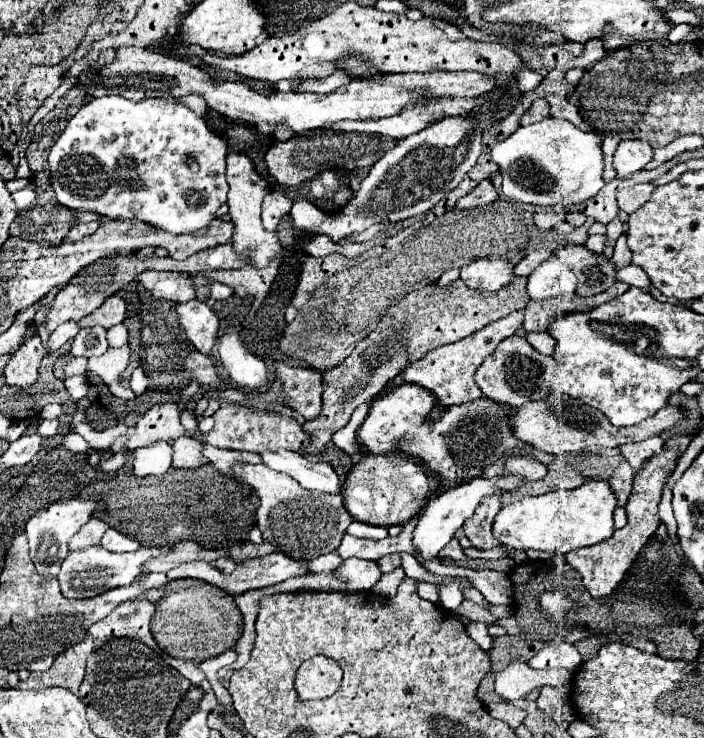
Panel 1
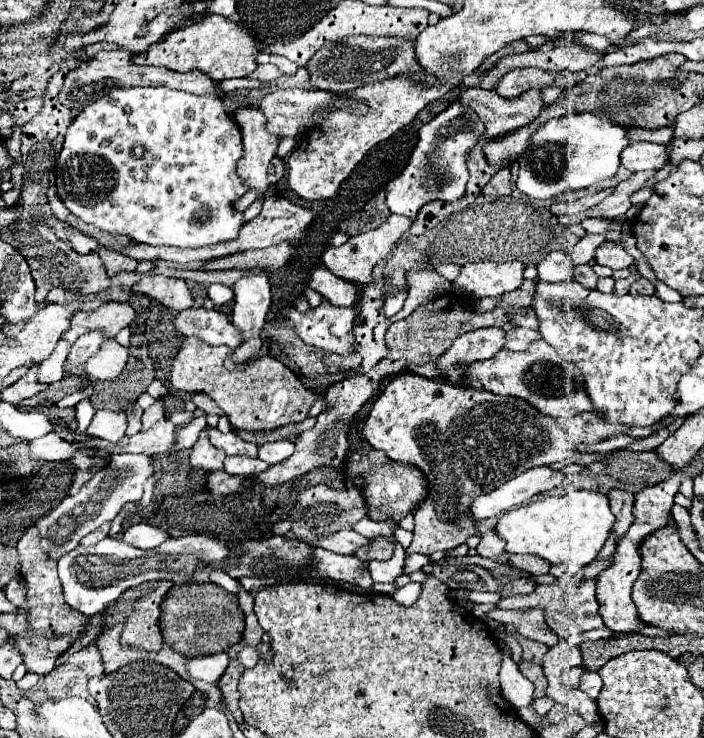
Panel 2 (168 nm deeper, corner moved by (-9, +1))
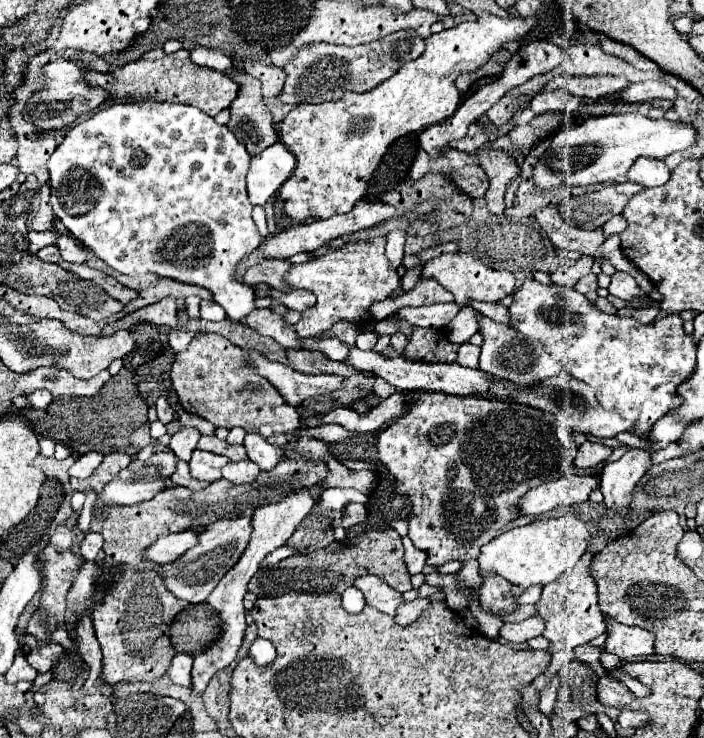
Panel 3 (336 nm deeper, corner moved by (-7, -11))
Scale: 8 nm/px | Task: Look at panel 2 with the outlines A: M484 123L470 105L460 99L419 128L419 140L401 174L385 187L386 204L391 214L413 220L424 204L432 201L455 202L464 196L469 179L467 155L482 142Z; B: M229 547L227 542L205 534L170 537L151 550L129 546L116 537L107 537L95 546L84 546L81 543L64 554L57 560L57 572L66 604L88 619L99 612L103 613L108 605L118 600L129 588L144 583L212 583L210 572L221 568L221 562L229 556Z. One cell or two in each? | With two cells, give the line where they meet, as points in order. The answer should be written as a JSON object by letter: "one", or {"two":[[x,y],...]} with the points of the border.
{"A":"one","B":"one"}

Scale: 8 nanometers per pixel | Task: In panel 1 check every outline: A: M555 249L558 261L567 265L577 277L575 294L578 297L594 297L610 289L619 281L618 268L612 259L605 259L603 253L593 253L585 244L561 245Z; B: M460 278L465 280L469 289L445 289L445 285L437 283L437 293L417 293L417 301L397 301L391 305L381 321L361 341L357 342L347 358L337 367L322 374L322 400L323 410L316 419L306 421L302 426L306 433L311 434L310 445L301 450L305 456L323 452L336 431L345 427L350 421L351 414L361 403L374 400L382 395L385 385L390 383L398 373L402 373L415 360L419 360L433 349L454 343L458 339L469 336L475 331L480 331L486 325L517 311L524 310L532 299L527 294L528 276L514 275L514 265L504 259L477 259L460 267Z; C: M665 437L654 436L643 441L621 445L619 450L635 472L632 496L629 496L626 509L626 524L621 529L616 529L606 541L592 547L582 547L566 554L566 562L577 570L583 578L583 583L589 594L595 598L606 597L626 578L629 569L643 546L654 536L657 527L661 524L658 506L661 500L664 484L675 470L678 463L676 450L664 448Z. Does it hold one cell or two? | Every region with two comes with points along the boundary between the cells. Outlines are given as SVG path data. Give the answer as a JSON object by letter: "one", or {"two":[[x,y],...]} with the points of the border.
{"A":"one","B":{"two":[[516,276],[504,286],[492,291],[469,287]]},"C":{"two":[[663,447],[660,453],[653,456],[636,474]]}}

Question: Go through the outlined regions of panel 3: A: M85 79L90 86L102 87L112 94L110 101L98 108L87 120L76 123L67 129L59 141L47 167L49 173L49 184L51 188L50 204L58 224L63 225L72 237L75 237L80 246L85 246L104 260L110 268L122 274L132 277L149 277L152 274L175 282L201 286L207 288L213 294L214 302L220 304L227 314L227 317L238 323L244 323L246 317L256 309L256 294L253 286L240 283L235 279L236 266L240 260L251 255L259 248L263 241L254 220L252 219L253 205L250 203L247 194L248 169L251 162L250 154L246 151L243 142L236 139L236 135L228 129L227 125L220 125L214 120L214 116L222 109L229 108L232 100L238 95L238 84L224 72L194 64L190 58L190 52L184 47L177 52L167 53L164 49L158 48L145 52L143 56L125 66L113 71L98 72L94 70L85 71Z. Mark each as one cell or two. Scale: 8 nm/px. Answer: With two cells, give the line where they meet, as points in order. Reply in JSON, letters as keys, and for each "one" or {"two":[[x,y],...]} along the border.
{"A":{"two":[[112,98],[186,103],[206,111],[213,117]]}}

